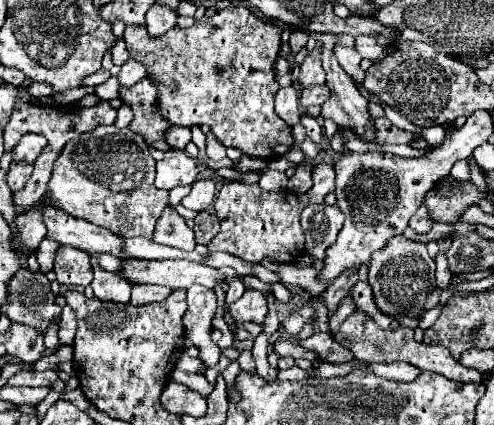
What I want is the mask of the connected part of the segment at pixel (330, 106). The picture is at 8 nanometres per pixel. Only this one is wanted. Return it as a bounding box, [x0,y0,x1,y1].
[320,34,368,132]

